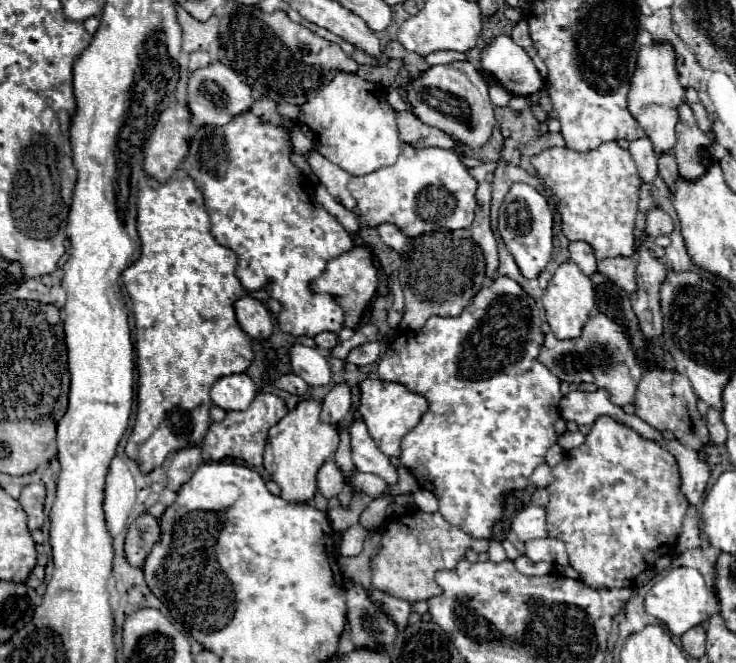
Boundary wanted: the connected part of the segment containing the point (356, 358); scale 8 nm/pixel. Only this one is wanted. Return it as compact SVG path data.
M366 342L362 346L356 346L350 350L346 362L356 366L368 366L380 358L380 344L378 342Z

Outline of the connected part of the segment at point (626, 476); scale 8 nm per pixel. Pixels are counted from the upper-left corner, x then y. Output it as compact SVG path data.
M600 416L590 434L586 436L586 442L574 450L568 450L562 458L560 464L556 464L552 468L552 474L554 474L554 480L552 484L546 488L548 494L550 494L550 502L546 506L546 522L548 522L548 536L550 538L558 538L566 544L566 550L568 550L568 556L570 556L570 566L580 574L580 580L592 588L630 588L632 582L636 580L638 574L642 574L644 570L652 568L654 562L660 558L660 556L666 556L666 554L672 554L674 552L674 544L678 540L678 534L680 534L680 526L682 526L682 518L688 510L688 500L684 498L684 494L680 492L680 474L678 474L678 466L676 466L676 460L674 456L664 450L658 442L654 440L648 440L644 436L640 436L636 430L632 430L630 426L622 424L622 422L616 422L614 418L610 416Z

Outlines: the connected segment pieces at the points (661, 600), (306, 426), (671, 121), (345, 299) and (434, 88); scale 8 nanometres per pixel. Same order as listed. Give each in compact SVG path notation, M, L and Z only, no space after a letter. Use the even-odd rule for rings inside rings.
M672 568L662 580L658 580L646 594L646 612L662 620L670 634L682 636L686 630L702 624L710 616L710 590L696 568Z
M304 400L290 414L286 414L276 426L272 426L266 452L264 468L280 486L280 498L290 504L308 504L316 494L316 476L326 460L338 450L338 430L320 422L320 402Z
M652 42L650 46L642 46L638 52L638 62L634 76L630 80L628 92L628 110L640 122L646 136L654 144L656 154L666 154L676 144L674 126L678 122L678 106L684 102L684 88L678 82L676 70L676 52L670 42Z
M352 246L348 252L332 258L326 264L326 270L322 276L318 276L314 282L310 282L310 290L316 294L330 294L338 300L340 308L344 310L344 328L356 330L364 318L364 314L370 308L370 302L378 290L378 268L374 262L374 254L370 246Z
M450 62L446 66L432 66L418 80L408 84L408 100L412 112L426 122L436 126L446 134L454 136L458 142L478 148L492 136L496 125L494 104L488 98L488 86L480 72L468 62Z

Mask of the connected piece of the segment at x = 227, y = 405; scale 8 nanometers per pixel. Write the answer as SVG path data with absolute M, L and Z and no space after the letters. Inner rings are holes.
M230 374L218 378L210 388L212 402L230 412L230 410L246 410L254 400L258 388L246 374Z

